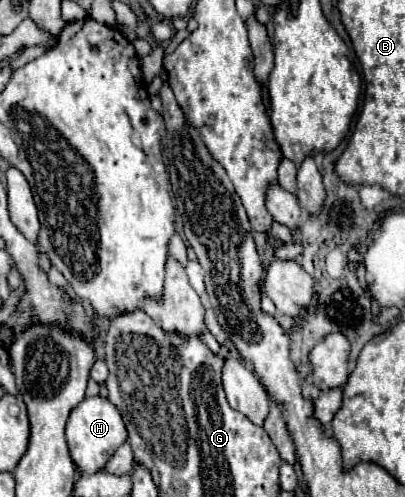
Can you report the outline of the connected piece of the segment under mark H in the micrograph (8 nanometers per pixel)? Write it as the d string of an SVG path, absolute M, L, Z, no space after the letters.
M100 395L86 397L84 401L80 401L72 409L68 417L68 425L66 425L66 439L68 439L70 455L82 473L100 471L104 463L112 457L112 453L126 441L126 435L128 433L126 433L120 411L116 409L116 405L112 405L108 399Z

